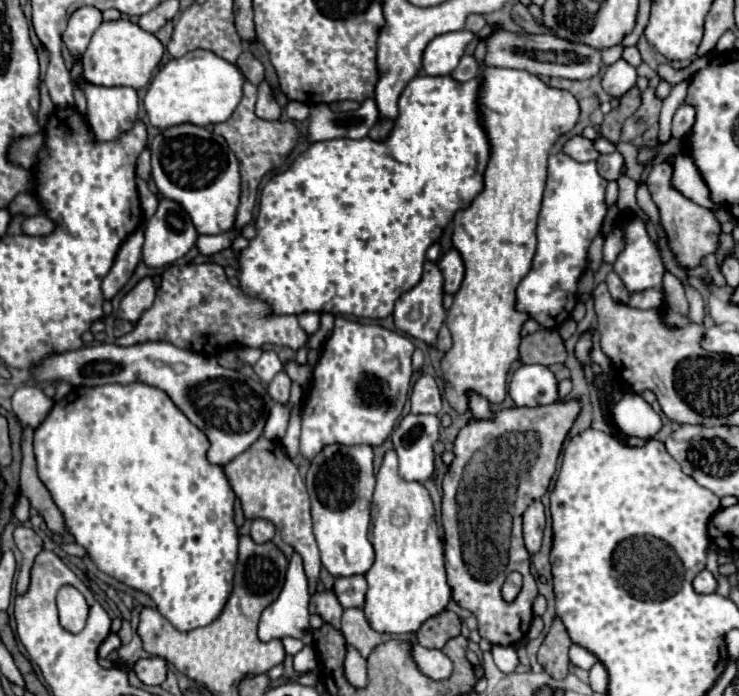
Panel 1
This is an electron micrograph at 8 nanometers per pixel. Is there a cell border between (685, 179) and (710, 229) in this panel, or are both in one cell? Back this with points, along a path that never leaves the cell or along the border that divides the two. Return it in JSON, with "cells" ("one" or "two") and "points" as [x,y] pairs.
{"cells":"two","points":[[673,166],[672,186],[696,204],[709,208],[712,211]]}

